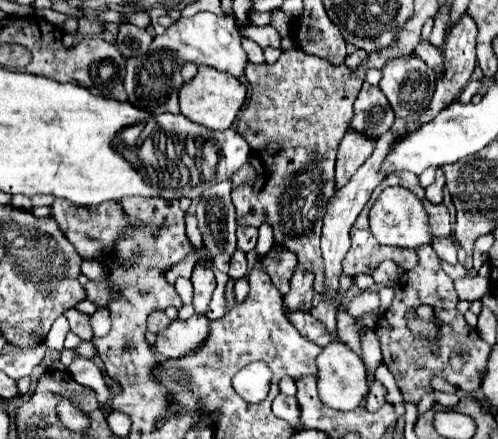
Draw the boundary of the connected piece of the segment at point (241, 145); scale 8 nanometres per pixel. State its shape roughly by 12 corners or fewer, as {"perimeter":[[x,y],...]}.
{"perimeter":[[232,128],[218,132],[218,180],[250,160],[248,144]]}

